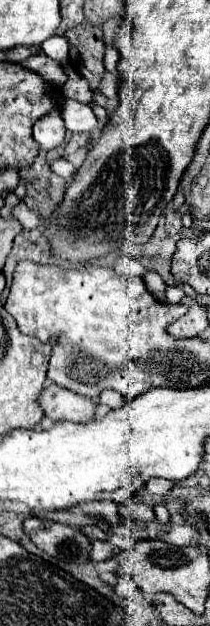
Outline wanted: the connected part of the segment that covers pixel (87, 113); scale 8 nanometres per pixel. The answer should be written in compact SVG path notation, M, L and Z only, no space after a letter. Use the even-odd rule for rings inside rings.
M66 99L64 105L66 107L62 109L62 119L70 133L86 133L96 127L98 121L96 121L96 115L90 105L78 103L74 99Z

